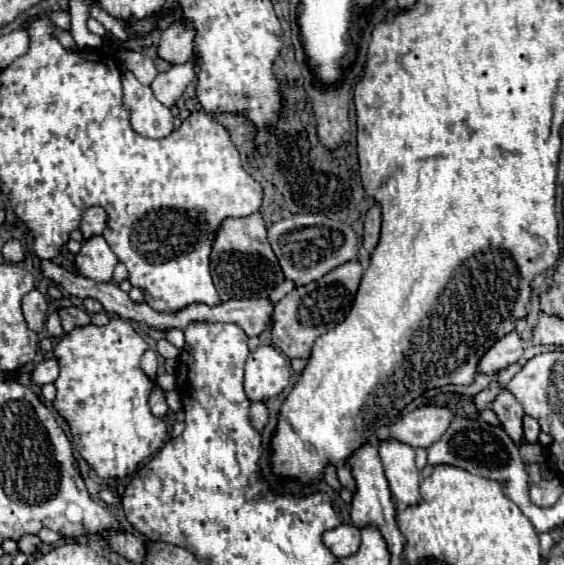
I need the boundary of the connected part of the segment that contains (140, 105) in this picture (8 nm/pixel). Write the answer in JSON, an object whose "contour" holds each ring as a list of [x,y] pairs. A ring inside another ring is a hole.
{"contour":[[[125,72],[123,78],[123,108],[129,110],[131,128],[145,138],[167,138],[173,132],[171,110],[165,108],[153,94],[153,90],[141,84],[133,72]]]}

